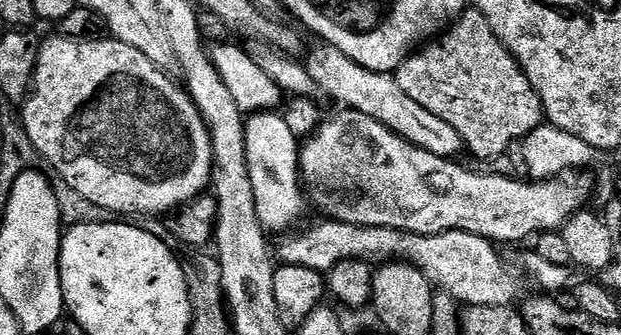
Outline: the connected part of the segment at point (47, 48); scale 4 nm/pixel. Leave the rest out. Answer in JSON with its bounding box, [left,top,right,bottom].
[22,35,215,219]

